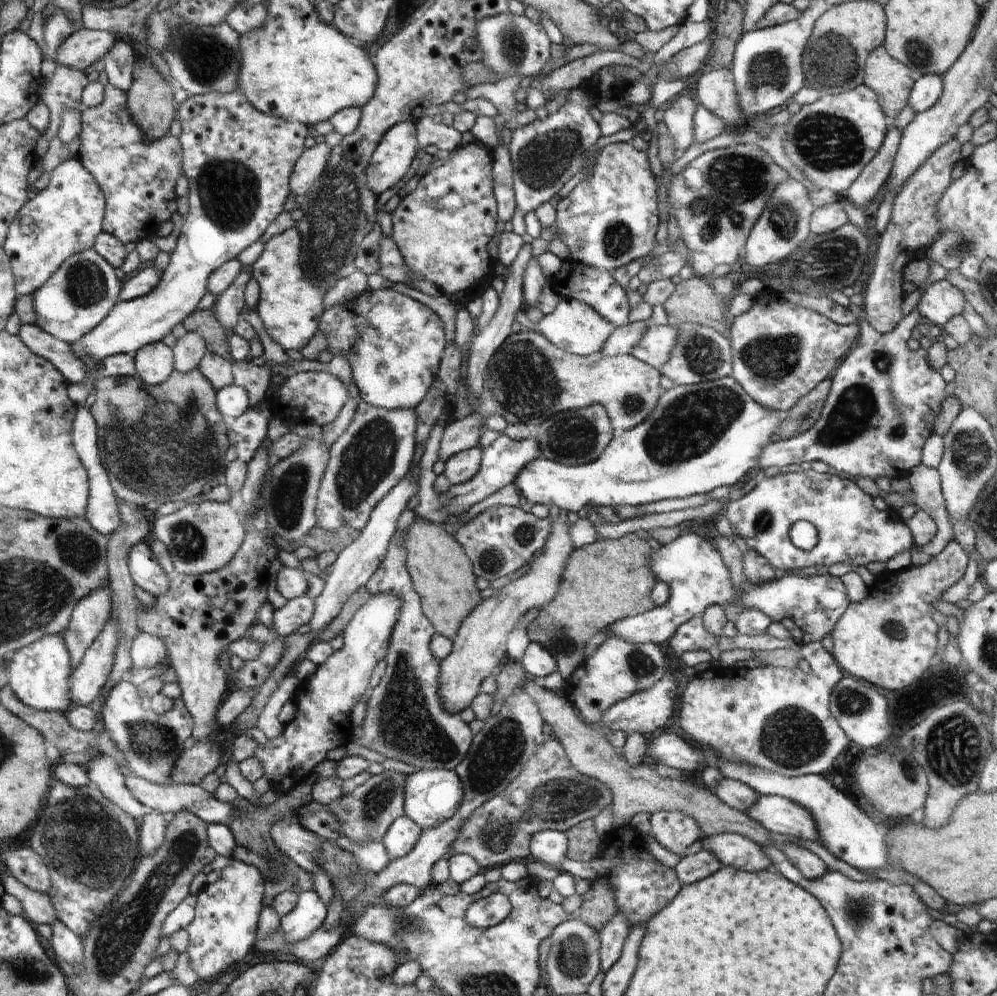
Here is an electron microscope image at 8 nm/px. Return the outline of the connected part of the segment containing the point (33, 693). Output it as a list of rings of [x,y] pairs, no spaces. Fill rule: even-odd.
[[[63,633],[48,634],[44,640],[15,651],[6,661],[6,670],[9,684],[26,704],[38,710],[62,714],[67,714],[74,707],[72,679],[75,669]]]

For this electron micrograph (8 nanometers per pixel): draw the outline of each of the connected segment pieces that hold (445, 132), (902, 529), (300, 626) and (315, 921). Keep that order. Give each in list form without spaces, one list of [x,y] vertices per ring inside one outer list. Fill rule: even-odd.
[[[426,117],[418,122],[418,146],[427,150],[454,150],[462,133],[458,132],[452,125],[446,125],[441,122],[435,123],[432,117]]]
[[[812,469],[780,473],[773,477],[764,476],[746,496],[728,503],[724,512],[733,534],[742,536],[747,542],[747,548],[764,556],[779,573],[800,571],[814,564],[828,567],[836,563],[846,563],[860,567],[869,562],[888,562],[898,552],[911,552],[916,548],[916,541],[912,530],[898,520],[898,515],[893,510],[878,510],[872,504],[872,498],[866,496],[851,479],[838,478],[836,474],[819,473]],[[798,520],[806,520],[816,528],[818,542],[812,550],[800,550],[790,542],[788,531]]]
[[[300,596],[287,600],[282,608],[273,614],[271,627],[279,637],[288,636],[292,632],[302,631],[312,620],[314,600],[308,596]]]
[[[317,892],[298,893],[296,906],[281,918],[281,929],[290,944],[312,936],[328,918],[328,906]]]

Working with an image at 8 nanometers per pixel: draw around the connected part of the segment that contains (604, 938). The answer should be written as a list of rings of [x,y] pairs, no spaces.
[[[617,911],[612,918],[604,924],[604,928],[599,930],[600,934],[600,960],[601,971],[609,971],[610,968],[621,958],[622,951],[625,948],[626,938],[631,931],[629,916],[624,912]]]

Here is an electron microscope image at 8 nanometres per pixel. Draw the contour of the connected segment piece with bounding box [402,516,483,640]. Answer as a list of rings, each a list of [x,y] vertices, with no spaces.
[[[416,516],[416,520],[406,528],[402,546],[406,550],[404,564],[421,598],[421,608],[434,624],[437,634],[453,640],[461,623],[483,600],[481,590],[476,587],[477,575],[473,571],[473,561],[456,537],[447,533],[442,524],[434,524],[420,516]]]

